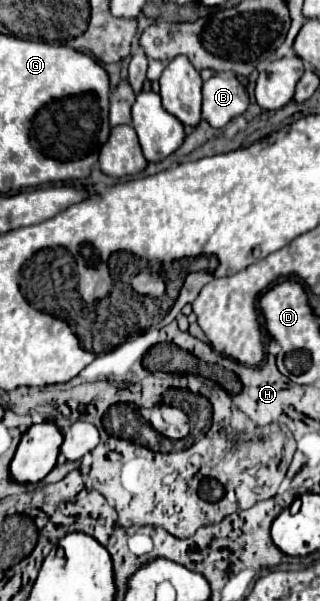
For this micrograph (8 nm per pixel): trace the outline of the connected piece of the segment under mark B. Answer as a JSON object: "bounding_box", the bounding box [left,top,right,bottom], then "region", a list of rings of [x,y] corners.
{"bounding_box":[202,74,248,128],"region":[[[216,74],[202,86],[202,118],[212,128],[226,126],[232,118],[244,114],[248,108],[248,92],[234,78]]]}

